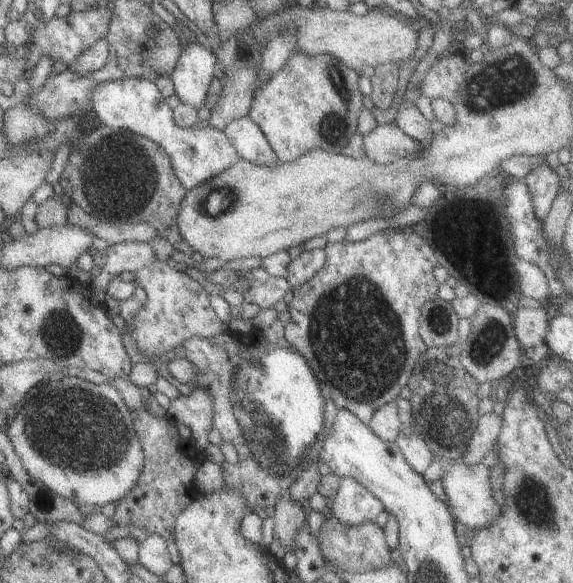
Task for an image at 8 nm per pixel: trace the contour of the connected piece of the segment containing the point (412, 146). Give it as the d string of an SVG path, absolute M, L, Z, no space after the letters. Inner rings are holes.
M395 122L377 125L370 133L362 135L362 145L366 156L379 164L392 163L402 157L416 157L424 148L408 137Z

